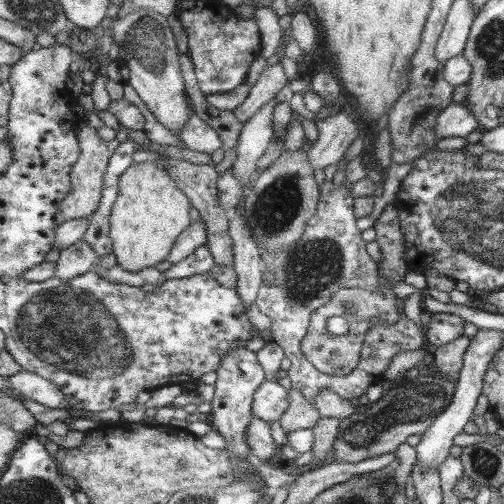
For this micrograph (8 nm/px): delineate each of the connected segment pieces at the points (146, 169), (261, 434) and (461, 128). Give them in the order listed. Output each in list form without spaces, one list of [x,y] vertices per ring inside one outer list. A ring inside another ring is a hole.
[[[157,161],[132,162],[123,171],[119,187],[120,196],[110,219],[110,236],[114,243],[113,253],[116,256],[117,265],[129,272],[137,272],[143,268],[154,267],[155,264],[165,261],[170,249],[174,247],[174,241],[178,239],[179,232],[183,233],[190,226],[190,200],[182,190],[176,188],[175,181],[172,180],[170,174],[161,165],[157,165]]]
[[[251,415],[247,430],[245,430],[245,437],[247,446],[251,448],[251,454],[262,464],[267,464],[272,468],[281,468],[287,463],[280,455],[280,446],[275,444],[271,437],[269,424],[259,420],[259,417]]]
[[[465,102],[451,103],[435,117],[433,134],[437,138],[451,138],[451,136],[466,136],[469,132],[478,130],[479,124],[473,114],[465,108]]]

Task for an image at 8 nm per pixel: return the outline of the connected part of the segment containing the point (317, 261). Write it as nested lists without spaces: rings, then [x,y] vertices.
[[[323,180],[318,187],[318,202],[315,213],[305,222],[301,237],[290,246],[278,252],[263,252],[260,254],[261,271],[271,272],[273,279],[263,285],[261,282],[255,299],[255,304],[261,314],[271,319],[271,340],[281,346],[283,354],[290,360],[287,376],[290,388],[301,392],[301,396],[314,404],[313,398],[319,390],[329,388],[339,398],[351,400],[366,392],[371,384],[382,380],[383,371],[387,369],[391,356],[407,350],[415,350],[425,343],[425,328],[417,329],[415,324],[405,316],[399,316],[393,324],[401,338],[397,344],[379,344],[371,346],[369,338],[361,346],[363,356],[359,364],[347,375],[346,378],[334,377],[319,372],[314,365],[306,359],[300,348],[301,338],[307,333],[311,314],[325,302],[329,302],[332,294],[341,288],[357,287],[366,291],[377,291],[379,285],[379,270],[375,262],[365,254],[365,242],[355,228],[356,218],[354,206],[351,206],[351,193],[349,186],[344,182],[335,186],[332,181]]]

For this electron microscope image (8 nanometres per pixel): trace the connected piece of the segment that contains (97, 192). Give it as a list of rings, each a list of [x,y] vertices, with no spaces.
[[[86,121],[80,124],[78,134],[79,142],[81,142],[81,157],[71,171],[72,192],[59,206],[58,215],[55,218],[57,225],[63,225],[69,220],[91,218],[98,211],[102,202],[102,189],[108,171],[107,167],[114,154],[109,151],[109,141],[99,138],[96,128],[88,126]]]

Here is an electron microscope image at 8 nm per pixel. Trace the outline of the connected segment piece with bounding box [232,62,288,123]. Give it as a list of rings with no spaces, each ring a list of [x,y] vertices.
[[[277,62],[272,66],[266,66],[259,74],[255,84],[249,89],[247,98],[232,110],[239,122],[243,123],[251,118],[261,108],[261,105],[275,97],[277,91],[288,84],[281,67],[281,64]]]

